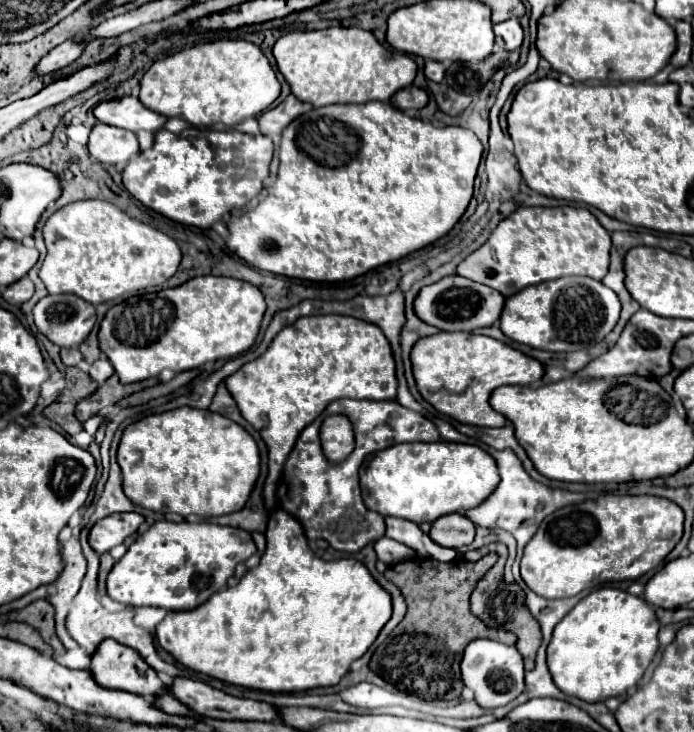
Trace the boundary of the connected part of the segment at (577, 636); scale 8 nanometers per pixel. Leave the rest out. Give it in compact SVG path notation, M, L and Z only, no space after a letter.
M610 587L592 591L554 629L548 669L556 687L588 703L630 693L658 651L658 629L660 623L644 599Z

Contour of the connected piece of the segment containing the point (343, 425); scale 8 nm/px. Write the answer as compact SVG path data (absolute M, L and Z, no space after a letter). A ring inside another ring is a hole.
M330 415L322 421L320 427L320 439L322 439L322 449L324 455L340 463L344 461L352 449L354 449L354 433L352 433L352 423L344 415Z

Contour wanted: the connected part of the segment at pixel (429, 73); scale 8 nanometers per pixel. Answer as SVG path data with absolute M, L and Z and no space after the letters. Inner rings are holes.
M426 61L426 67L424 67L426 79L440 83L444 79L444 71L446 71L444 63L440 63L440 61Z

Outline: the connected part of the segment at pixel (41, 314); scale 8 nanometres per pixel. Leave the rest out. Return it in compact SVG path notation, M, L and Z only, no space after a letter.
M46 295L34 305L34 323L58 347L78 347L92 331L96 311L76 295Z

